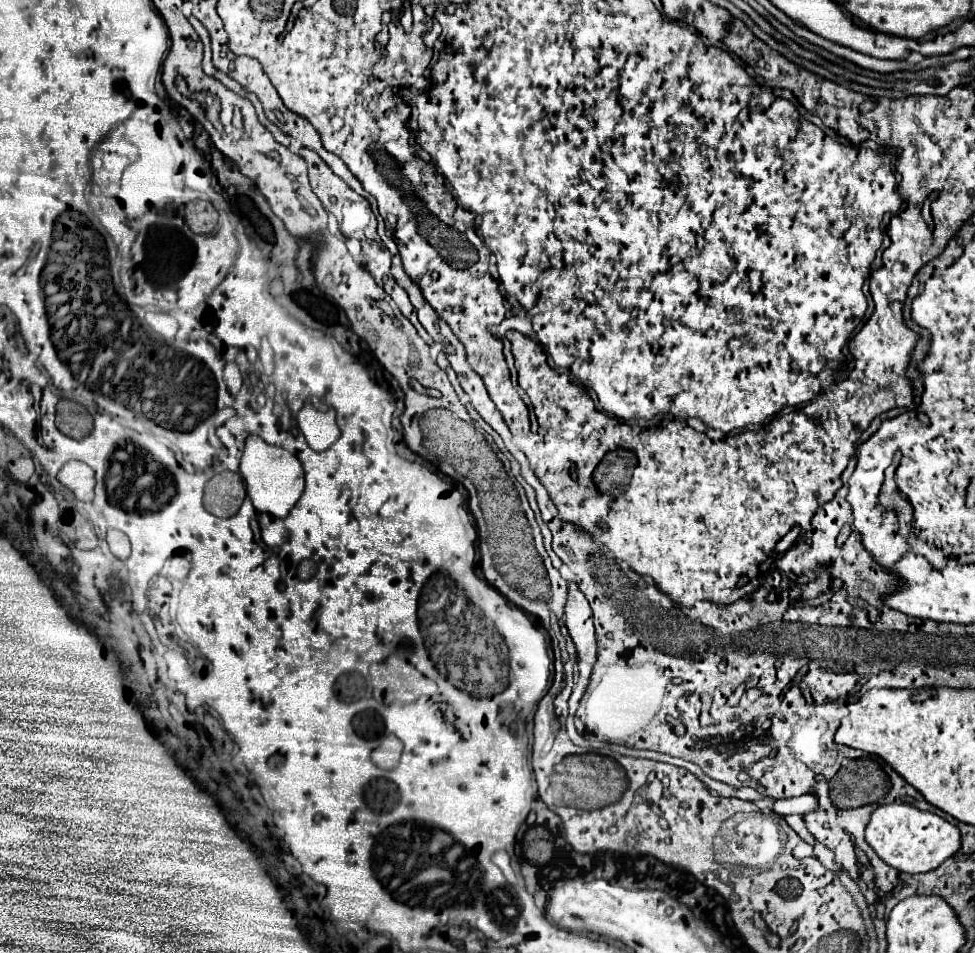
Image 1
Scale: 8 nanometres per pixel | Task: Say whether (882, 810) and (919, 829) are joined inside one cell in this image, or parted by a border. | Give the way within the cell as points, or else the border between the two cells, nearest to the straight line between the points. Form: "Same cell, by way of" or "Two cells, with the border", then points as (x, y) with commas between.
Same cell, by way of (912, 818)

